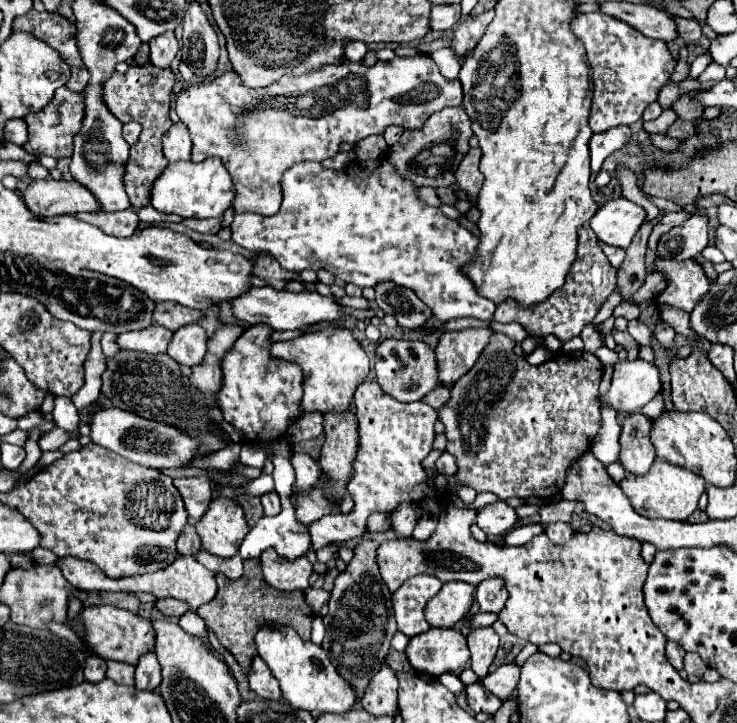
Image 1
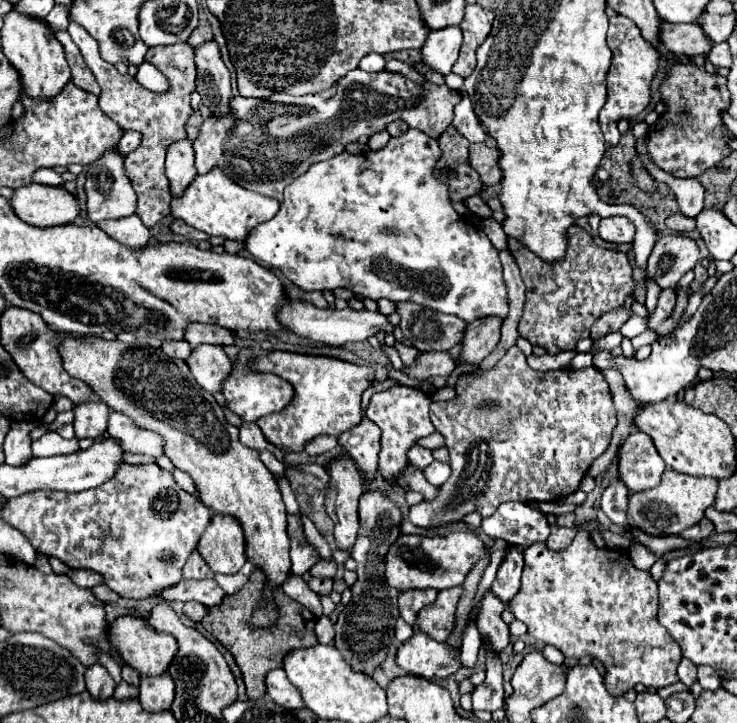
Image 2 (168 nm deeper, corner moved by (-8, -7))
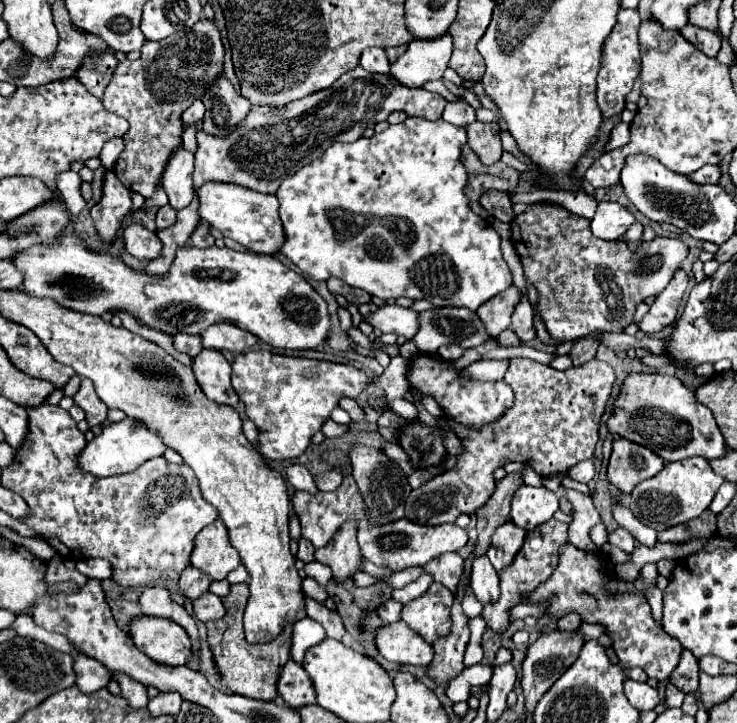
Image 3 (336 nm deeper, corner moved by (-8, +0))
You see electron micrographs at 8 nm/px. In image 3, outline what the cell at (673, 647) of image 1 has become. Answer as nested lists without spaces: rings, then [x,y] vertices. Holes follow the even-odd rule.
[[[684,651],[678,667],[670,675],[670,683],[674,683],[684,693],[696,693],[698,689],[698,661],[692,653]]]

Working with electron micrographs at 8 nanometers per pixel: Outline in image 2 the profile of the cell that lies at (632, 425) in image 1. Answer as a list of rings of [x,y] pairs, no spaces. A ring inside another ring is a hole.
[[[632,432],[624,438],[618,450],[618,460],[620,480],[630,488],[630,494],[658,486],[666,470],[664,460],[658,456],[650,436],[644,436],[644,432]]]

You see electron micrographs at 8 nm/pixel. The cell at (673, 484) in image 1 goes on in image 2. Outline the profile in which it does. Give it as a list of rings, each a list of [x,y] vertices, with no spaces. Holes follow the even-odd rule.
[[[666,470],[662,474],[662,482],[656,488],[630,494],[628,518],[650,536],[678,536],[682,530],[704,518],[704,510],[716,500],[716,490],[718,480],[708,476],[684,476],[676,470]]]

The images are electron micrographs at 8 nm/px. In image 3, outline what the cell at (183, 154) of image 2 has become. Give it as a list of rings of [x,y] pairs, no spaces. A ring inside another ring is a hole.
[[[180,147],[166,163],[162,187],[170,199],[170,205],[180,211],[194,199],[194,185],[192,185],[192,171],[194,171],[194,155]]]

